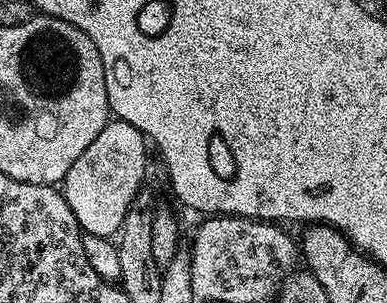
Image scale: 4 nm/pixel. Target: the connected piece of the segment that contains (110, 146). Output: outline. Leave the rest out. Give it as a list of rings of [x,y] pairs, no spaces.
[[[109,120],[86,151],[74,161],[62,182],[62,192],[84,233],[111,238],[121,227],[126,211],[143,186],[148,161],[148,141],[136,127]]]

